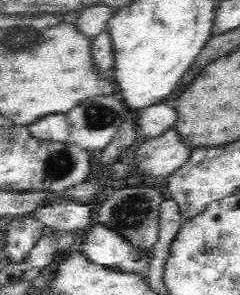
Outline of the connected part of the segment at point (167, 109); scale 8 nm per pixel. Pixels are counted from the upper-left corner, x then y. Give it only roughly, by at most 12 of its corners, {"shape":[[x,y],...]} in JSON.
{"shape":[[161,102],[137,111],[138,136],[150,140],[173,127],[177,114]]}

